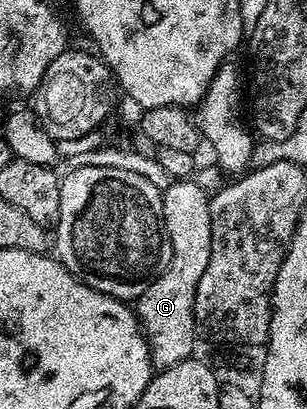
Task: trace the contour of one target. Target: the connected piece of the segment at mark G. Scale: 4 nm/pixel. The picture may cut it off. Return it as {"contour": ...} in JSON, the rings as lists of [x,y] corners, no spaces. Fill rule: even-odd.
{"contour":[[[176,179],[162,193],[164,202],[164,231],[166,245],[170,252],[166,257],[163,273],[134,302],[134,312],[140,318],[140,327],[144,338],[148,340],[148,351],[152,354],[153,366],[168,369],[174,363],[182,363],[193,356],[192,348],[198,338],[198,326],[194,315],[194,295],[198,295],[198,282],[206,272],[206,263],[210,263],[212,246],[212,220],[210,219],[210,193],[198,185],[195,179]]]}

